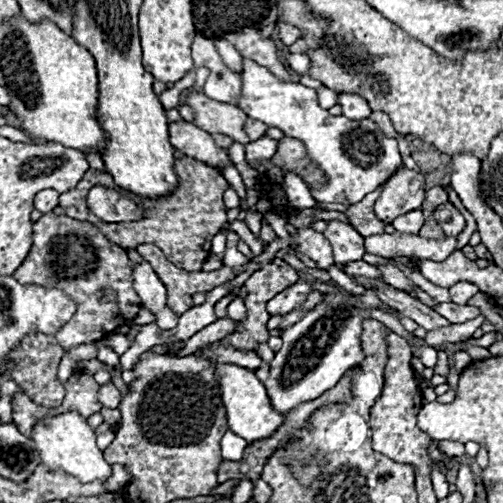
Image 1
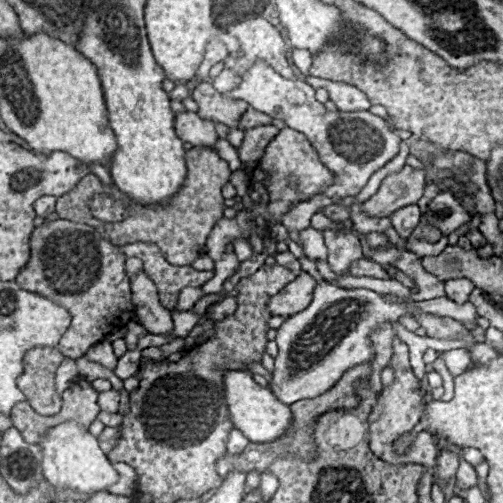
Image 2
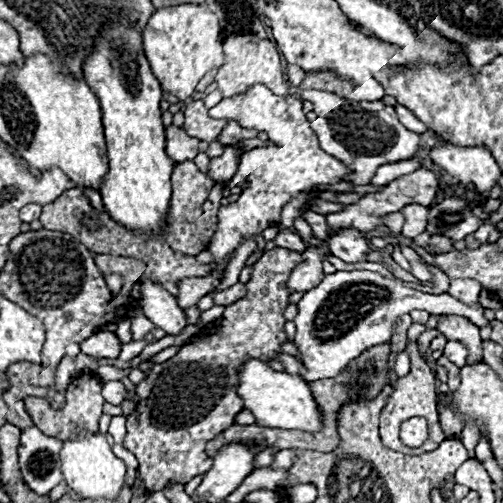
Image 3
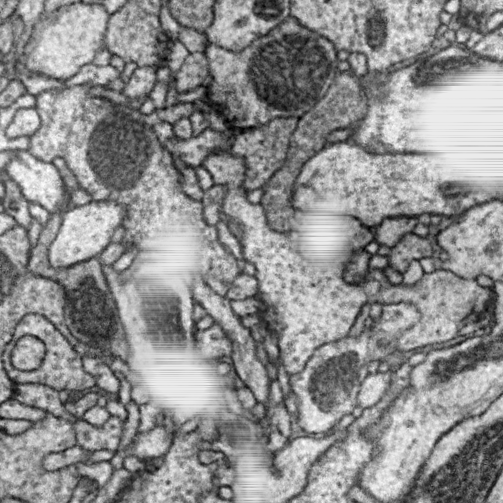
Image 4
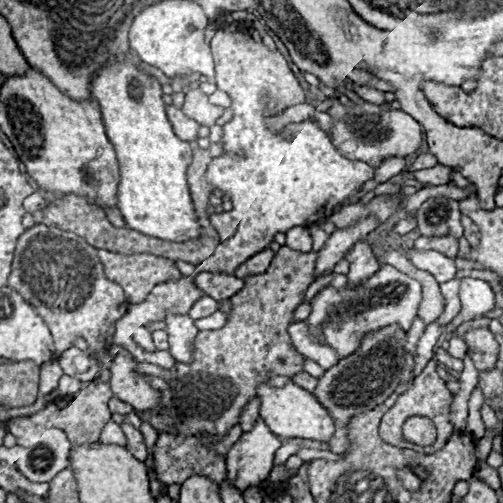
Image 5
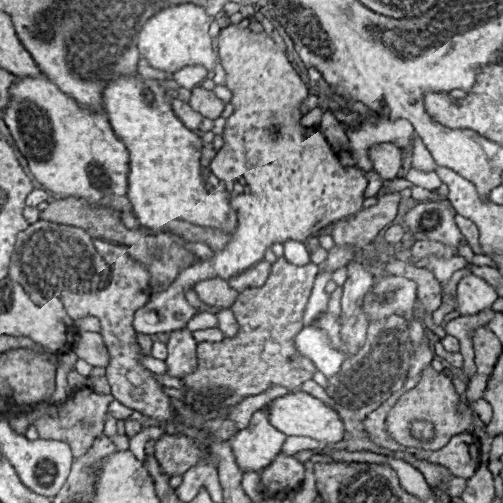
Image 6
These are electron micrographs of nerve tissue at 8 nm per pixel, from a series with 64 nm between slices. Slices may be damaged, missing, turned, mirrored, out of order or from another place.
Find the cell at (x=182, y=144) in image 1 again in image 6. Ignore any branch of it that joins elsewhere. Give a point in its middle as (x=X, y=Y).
(x=193, y=120)

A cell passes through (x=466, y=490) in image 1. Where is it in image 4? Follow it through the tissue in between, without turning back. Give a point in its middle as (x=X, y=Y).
(x=9, y=409)

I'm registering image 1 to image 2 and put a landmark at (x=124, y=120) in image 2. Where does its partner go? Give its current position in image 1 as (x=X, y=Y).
(x=122, y=119)

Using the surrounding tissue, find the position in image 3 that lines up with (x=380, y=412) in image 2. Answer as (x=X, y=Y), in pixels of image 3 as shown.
(x=390, y=400)

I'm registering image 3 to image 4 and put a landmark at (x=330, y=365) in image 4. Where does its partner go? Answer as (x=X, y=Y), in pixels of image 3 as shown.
(x=344, y=136)

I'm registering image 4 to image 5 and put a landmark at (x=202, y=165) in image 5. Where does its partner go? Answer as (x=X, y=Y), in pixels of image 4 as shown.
(x=355, y=238)

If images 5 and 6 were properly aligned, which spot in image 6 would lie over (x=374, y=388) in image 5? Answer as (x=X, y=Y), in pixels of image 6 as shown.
(x=373, y=389)

